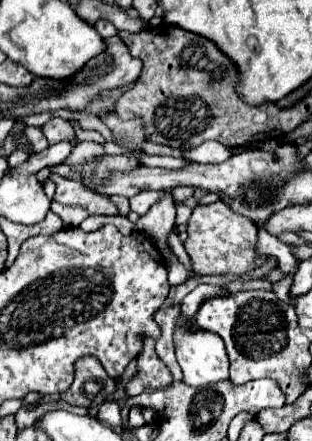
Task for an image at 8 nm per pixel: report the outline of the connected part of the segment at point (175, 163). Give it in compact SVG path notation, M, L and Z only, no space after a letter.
M141 153L141 162L148 167L162 167L167 169L179 169L183 165L191 165L191 161L183 158L175 158L170 156L156 156Z

